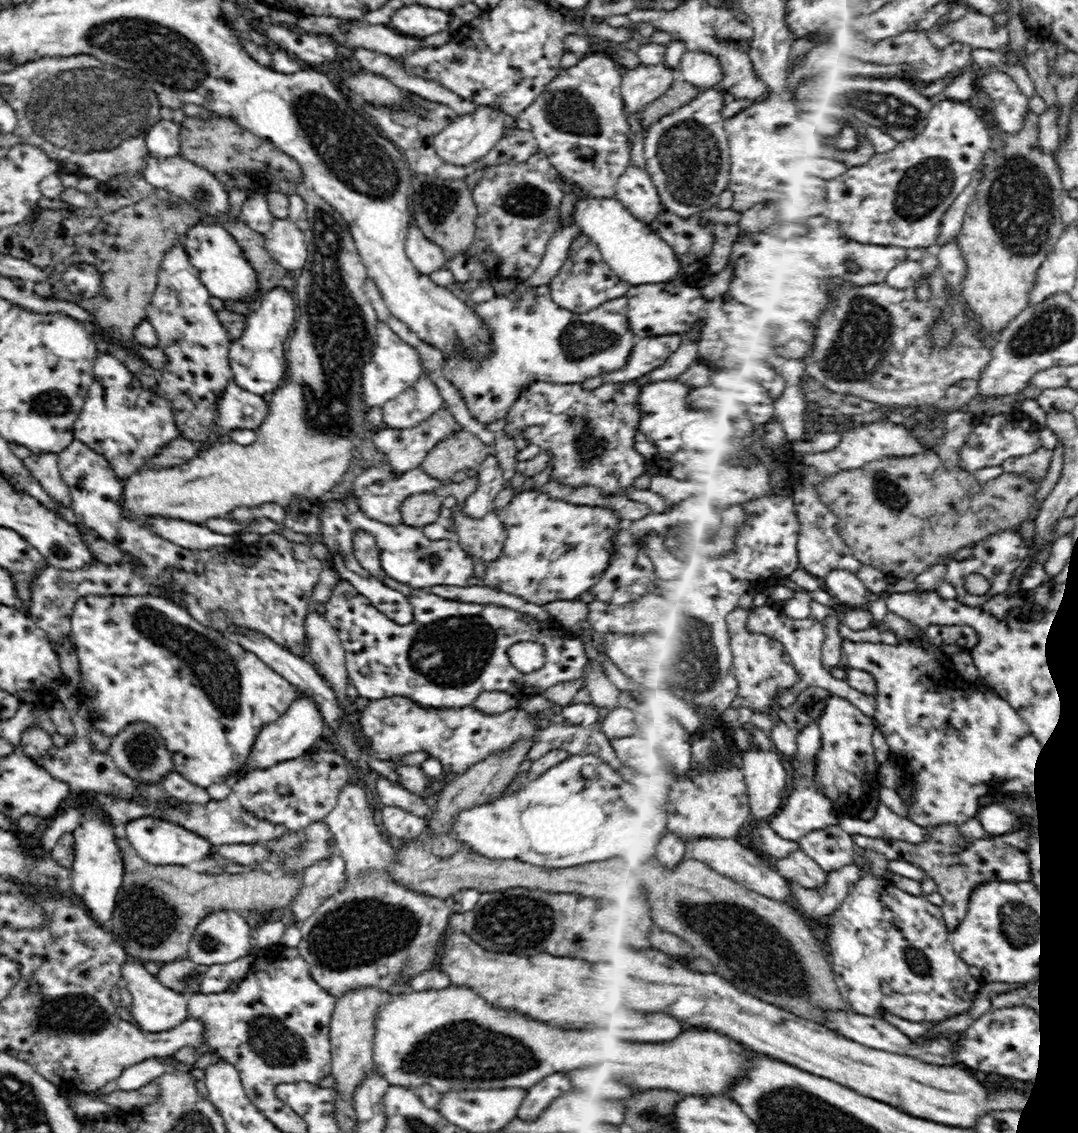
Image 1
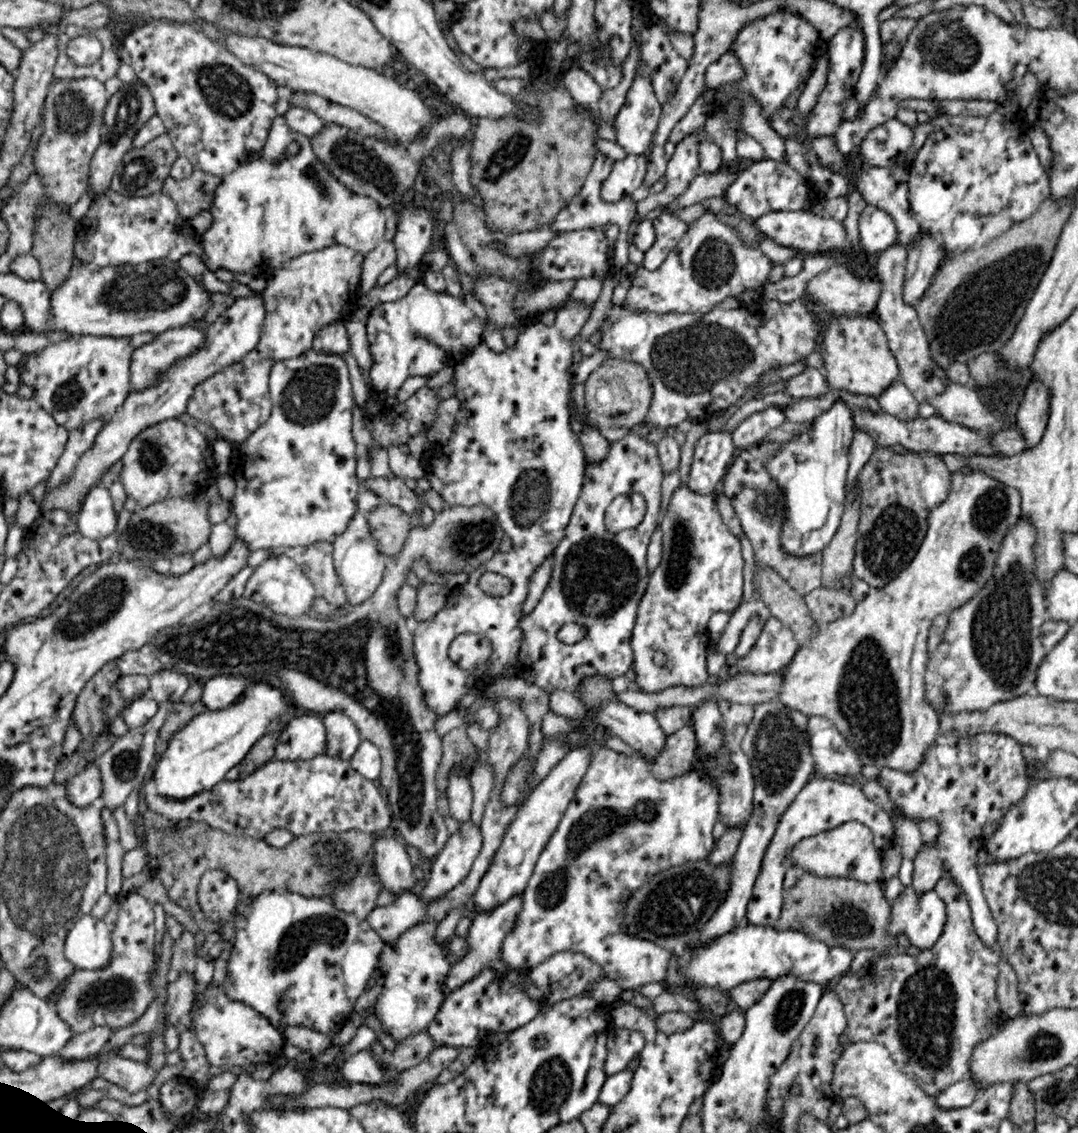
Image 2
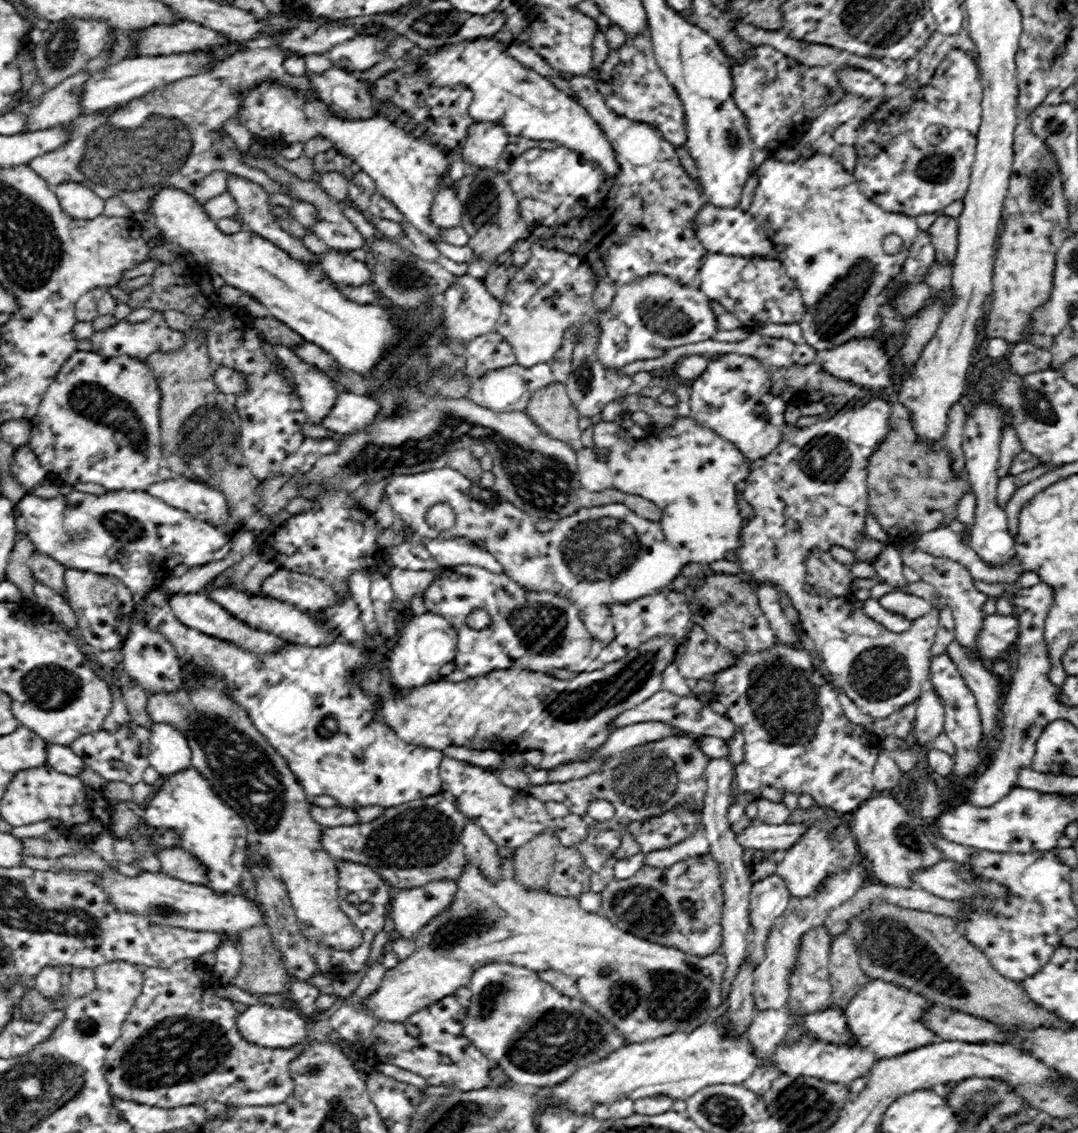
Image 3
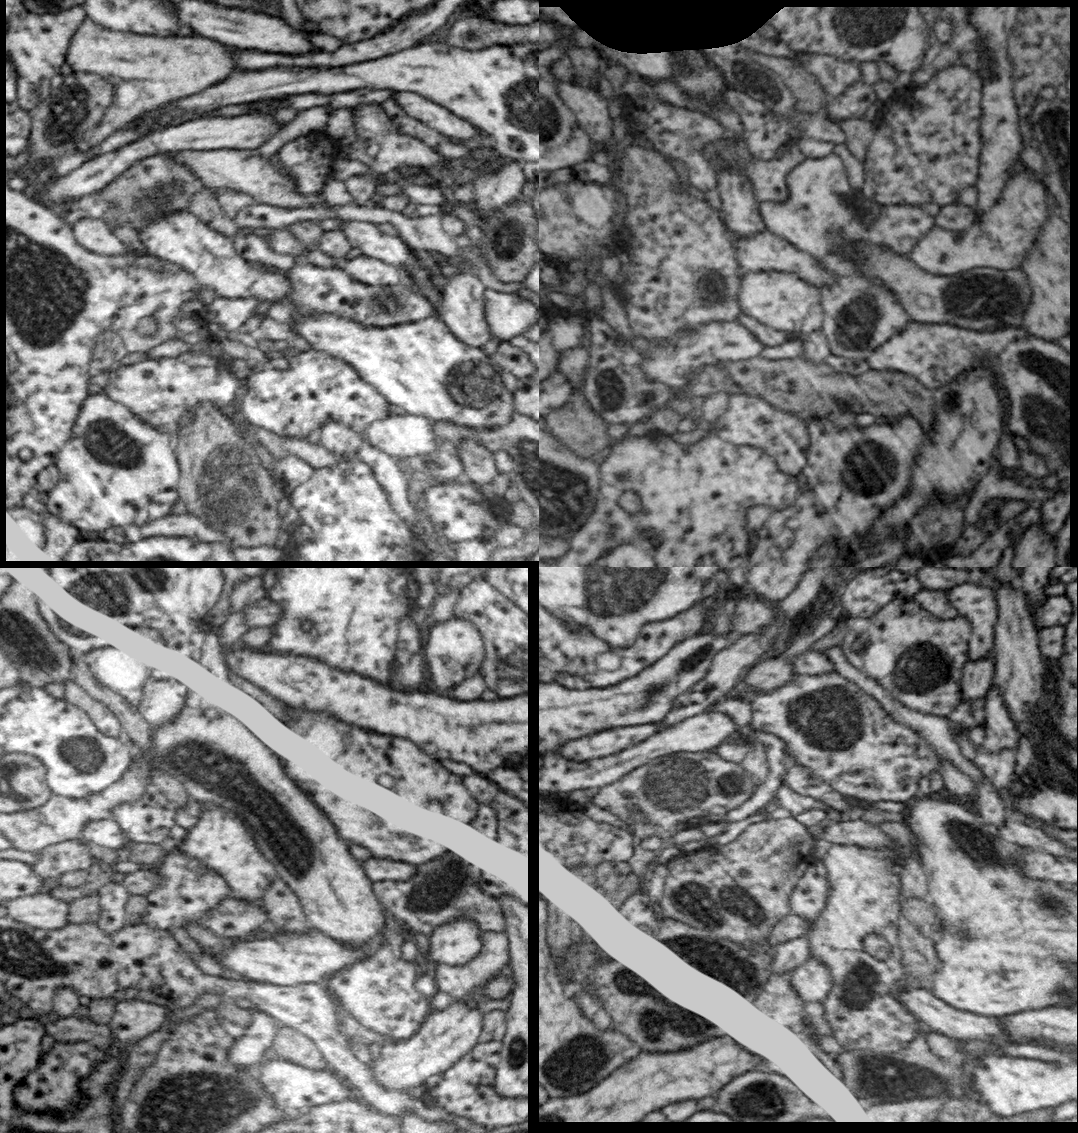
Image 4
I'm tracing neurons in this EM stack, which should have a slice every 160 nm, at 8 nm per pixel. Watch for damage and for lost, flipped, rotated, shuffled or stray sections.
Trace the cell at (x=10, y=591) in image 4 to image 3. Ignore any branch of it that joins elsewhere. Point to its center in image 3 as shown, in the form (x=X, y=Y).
(x=25, y=469)

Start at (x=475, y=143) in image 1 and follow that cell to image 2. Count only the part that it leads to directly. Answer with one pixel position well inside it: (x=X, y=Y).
(x=97, y=520)

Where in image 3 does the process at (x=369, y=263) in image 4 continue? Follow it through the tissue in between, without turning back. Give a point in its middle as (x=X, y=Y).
(x=340, y=266)

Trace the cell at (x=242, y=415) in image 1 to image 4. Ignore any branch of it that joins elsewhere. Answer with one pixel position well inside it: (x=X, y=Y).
(x=402, y=436)

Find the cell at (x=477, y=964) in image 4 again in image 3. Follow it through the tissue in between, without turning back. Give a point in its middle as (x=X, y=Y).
(x=412, y=910)

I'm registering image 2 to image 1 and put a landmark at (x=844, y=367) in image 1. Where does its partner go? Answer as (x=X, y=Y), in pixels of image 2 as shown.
(x=385, y=182)

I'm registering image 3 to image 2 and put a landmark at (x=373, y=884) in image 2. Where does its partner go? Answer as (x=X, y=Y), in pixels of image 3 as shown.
(x=193, y=473)

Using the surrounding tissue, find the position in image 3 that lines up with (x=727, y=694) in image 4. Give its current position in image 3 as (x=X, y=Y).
(x=698, y=685)

